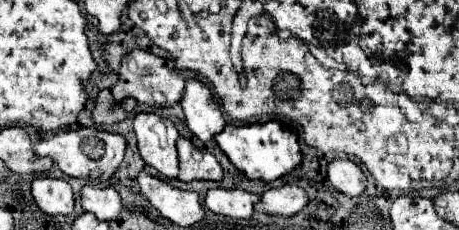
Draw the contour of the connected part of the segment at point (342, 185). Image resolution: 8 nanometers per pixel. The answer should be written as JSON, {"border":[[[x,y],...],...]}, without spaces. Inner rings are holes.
{"border":[[[334,159],[328,165],[328,179],[346,197],[360,197],[366,191],[366,175],[350,159]]]}

